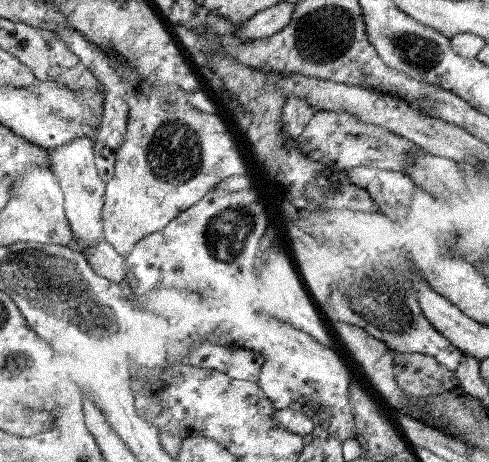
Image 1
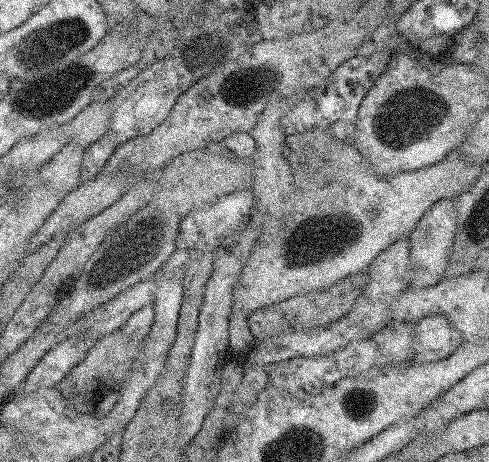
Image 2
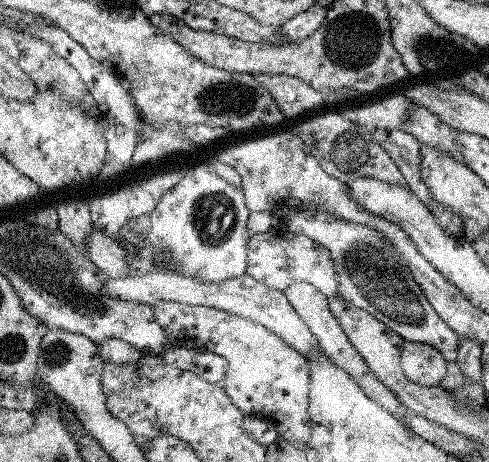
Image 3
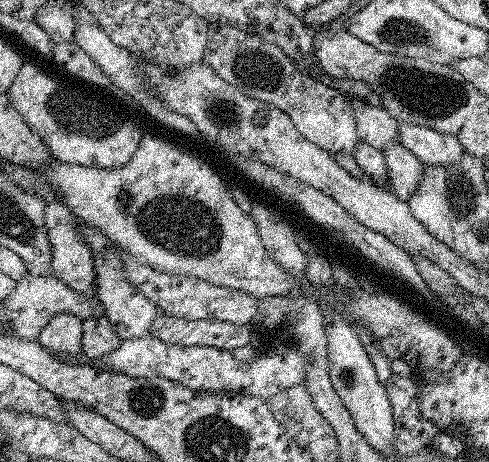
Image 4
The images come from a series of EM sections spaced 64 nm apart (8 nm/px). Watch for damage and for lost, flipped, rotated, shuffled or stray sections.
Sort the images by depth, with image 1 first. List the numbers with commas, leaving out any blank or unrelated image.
1, 3, 2, 4

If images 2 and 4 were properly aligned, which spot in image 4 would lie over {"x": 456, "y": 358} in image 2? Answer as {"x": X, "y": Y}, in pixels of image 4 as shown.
{"x": 46, "y": 361}

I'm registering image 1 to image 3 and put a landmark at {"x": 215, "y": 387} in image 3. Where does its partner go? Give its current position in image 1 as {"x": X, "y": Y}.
{"x": 249, "y": 382}

